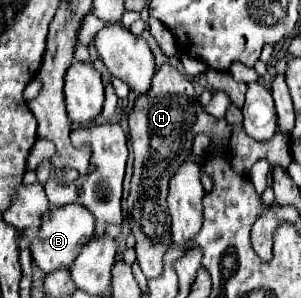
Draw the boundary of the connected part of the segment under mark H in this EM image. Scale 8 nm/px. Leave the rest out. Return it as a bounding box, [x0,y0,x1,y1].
[126,63,232,279]

